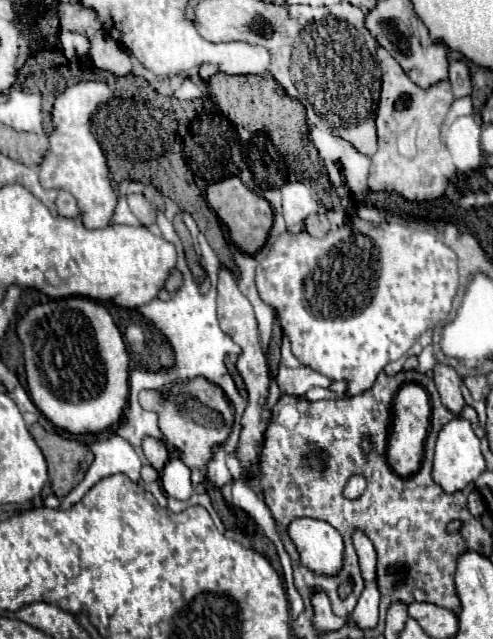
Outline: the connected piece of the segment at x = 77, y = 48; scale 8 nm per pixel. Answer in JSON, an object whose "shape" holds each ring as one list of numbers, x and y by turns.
{"shape":[[60,28,60,44,68,56,86,56,88,54,88,38,78,32,68,32]]}

